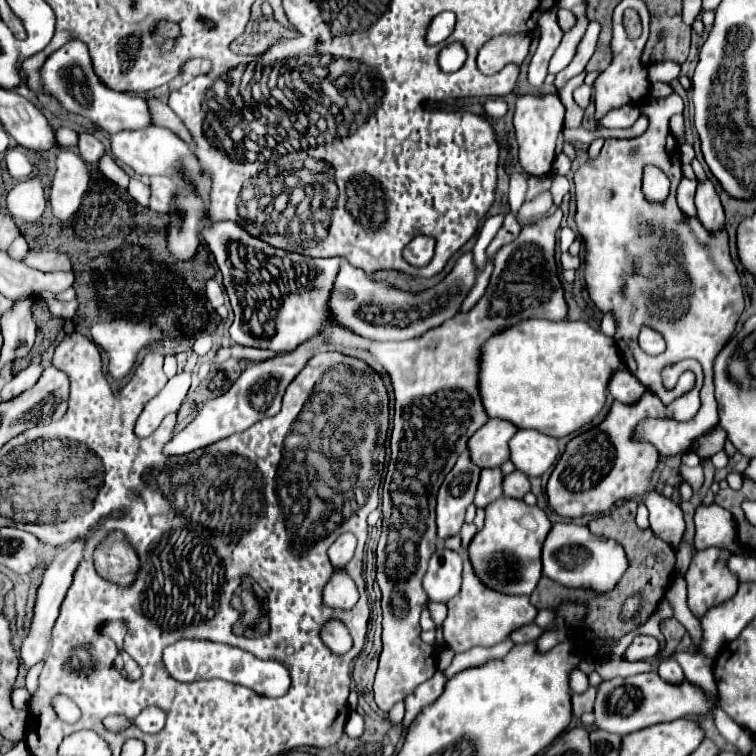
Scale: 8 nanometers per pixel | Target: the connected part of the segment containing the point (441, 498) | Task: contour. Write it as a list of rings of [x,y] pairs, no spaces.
[[[464,452],[456,466],[444,478],[438,490],[438,508],[436,508],[436,524],[438,538],[446,540],[460,532],[464,524],[466,508],[474,500],[474,492],[480,480],[480,468],[472,464],[470,454]]]

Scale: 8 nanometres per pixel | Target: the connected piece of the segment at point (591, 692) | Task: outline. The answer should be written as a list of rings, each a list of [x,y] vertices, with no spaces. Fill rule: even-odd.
[[[588,688],[584,694],[572,694],[572,710],[574,710],[574,716],[580,718],[584,712],[592,712],[594,698],[596,698],[596,688]]]

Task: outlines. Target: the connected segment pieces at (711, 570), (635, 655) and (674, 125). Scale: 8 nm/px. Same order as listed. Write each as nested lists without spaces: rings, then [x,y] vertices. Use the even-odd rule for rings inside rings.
[[[696,550],[686,572],[688,608],[702,618],[710,608],[730,600],[738,590],[738,578],[728,570],[728,550]]]
[[[636,636],[632,644],[624,652],[624,660],[628,662],[640,662],[644,658],[652,658],[660,648],[660,642],[652,636]]]
[[[676,114],[676,116],[670,120],[670,130],[672,130],[672,134],[680,140],[680,144],[684,144],[684,118],[682,118],[682,114]]]

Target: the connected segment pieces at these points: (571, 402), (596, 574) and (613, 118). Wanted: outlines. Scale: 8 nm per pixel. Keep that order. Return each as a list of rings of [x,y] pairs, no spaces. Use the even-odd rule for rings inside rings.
[[[524,320],[494,334],[494,338],[488,338],[480,348],[480,400],[488,418],[508,420],[518,428],[534,428],[548,436],[562,438],[600,414],[606,402],[610,374],[616,368],[624,366],[614,338],[604,336],[590,324],[572,320]]]
[[[560,522],[550,528],[550,534],[546,536],[542,548],[542,564],[544,576],[552,578],[554,582],[570,588],[590,586],[596,592],[612,590],[616,582],[622,578],[624,570],[628,568],[626,554],[618,542],[600,540],[586,526],[578,526],[572,522]]]
[[[626,104],[621,108],[610,110],[604,118],[600,118],[600,121],[597,122],[597,128],[629,128],[640,115],[637,106]]]

